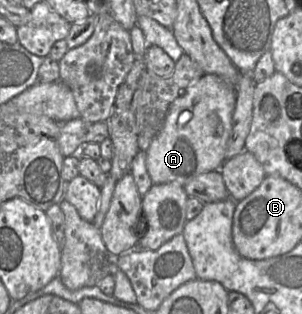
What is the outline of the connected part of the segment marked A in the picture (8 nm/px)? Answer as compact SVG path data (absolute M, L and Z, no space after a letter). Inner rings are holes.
M204 73L198 80L196 80L193 84L191 84L182 95L178 96L172 102L172 104L170 105L169 110L166 114L166 117L164 119L164 122L163 122L163 125L162 125L160 131L158 132L156 137L152 140L149 148L146 151L146 167L147 167L148 174L151 178L153 184L165 184L165 183L175 182L175 183L180 184L181 186L184 186L186 183L188 183L189 181L191 181L192 179L194 179L195 177L197 177L200 174L219 170L221 168L223 163L226 161L225 153L226 153L226 149L227 149L227 142L230 137L230 133L231 133L231 129L232 129L232 115L233 115L233 111L235 108L236 96L237 96L235 87L236 86L231 85L230 83L224 81L217 75ZM186 110L192 111L192 114L193 114L192 118L187 124L185 124L183 126L179 126L178 118Z

